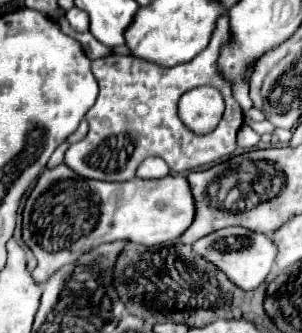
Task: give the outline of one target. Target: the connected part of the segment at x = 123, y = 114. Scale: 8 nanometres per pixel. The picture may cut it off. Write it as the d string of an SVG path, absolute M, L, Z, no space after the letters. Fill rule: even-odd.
M228 16L218 20L212 42L192 62L164 68L132 56L104 56L92 62L90 70L100 86L96 104L88 110L86 120L90 124L88 136L72 144L66 152L66 166L92 180L124 182L132 180L138 164L148 156L166 160L170 172L190 172L229 160L236 150L236 134L244 122L240 104L234 100L232 82L226 80L218 70L220 48L232 40L228 30ZM196 86L214 86L222 90L226 100L226 112L218 128L210 134L194 134L188 130L176 112L180 96Z

